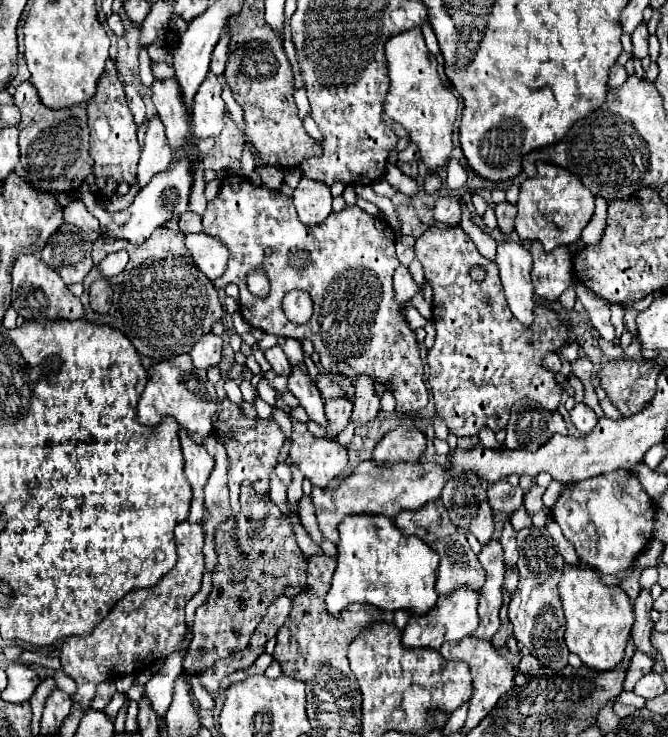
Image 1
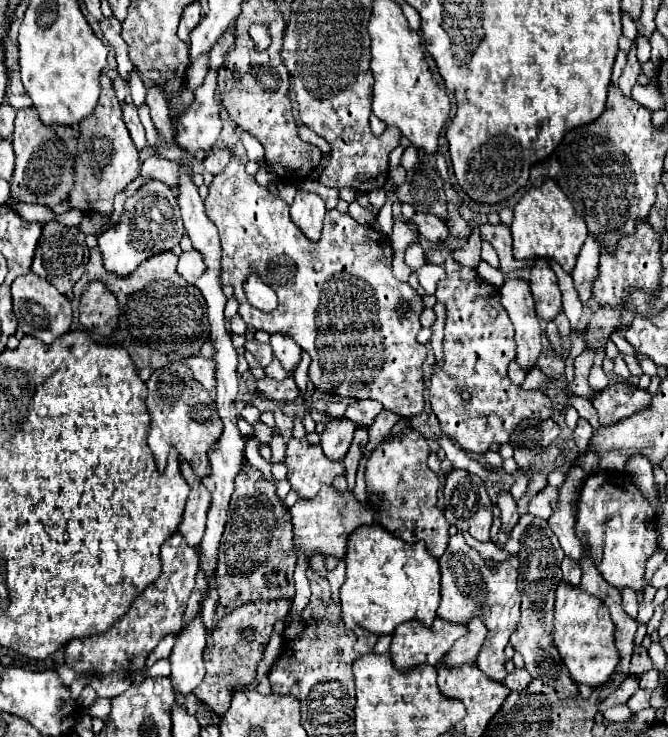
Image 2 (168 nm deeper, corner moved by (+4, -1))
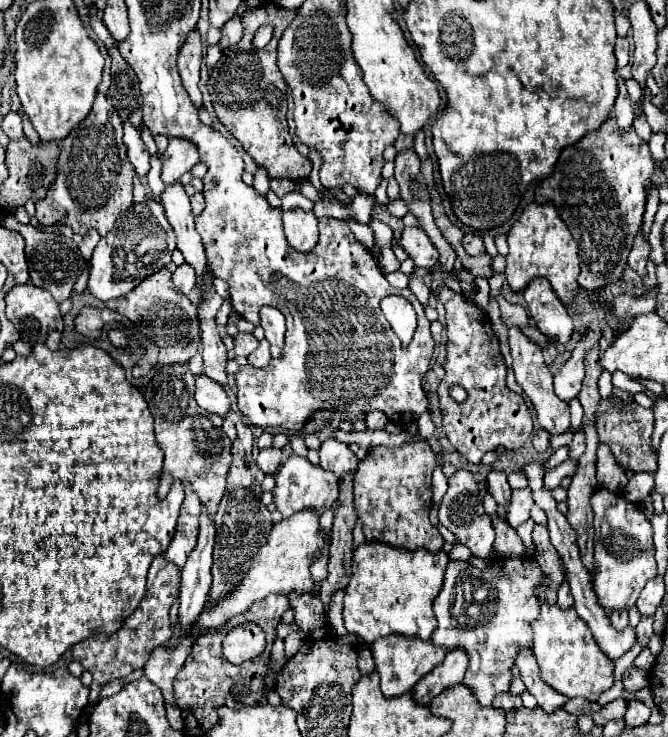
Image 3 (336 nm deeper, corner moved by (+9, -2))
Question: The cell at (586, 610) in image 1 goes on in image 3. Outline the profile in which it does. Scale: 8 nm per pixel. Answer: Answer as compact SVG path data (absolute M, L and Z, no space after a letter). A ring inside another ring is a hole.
M540 602L540 616L532 622L534 644L532 650L540 664L540 678L550 684L554 690L568 698L582 696L586 700L596 702L598 696L612 686L612 670L614 664L596 648L596 640L592 640L592 632L588 632L588 624L576 616L574 608L562 610L558 604Z

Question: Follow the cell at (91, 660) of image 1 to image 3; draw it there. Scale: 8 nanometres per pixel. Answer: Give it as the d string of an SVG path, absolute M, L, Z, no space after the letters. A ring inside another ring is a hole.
M158 554L148 570L148 592L146 598L140 602L140 606L124 620L124 624L112 634L112 636L96 636L88 640L80 640L72 646L72 660L80 662L84 670L88 670L94 676L94 682L106 684L116 678L124 678L136 668L144 666L144 660L152 654L152 648L158 648L164 640L172 636L170 628L170 608L178 600L180 594L180 570L176 564L168 564L164 560L164 554Z

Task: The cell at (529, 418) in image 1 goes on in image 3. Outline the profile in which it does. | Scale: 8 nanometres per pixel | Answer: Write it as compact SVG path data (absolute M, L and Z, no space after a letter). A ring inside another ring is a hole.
M544 430L534 432L534 436L532 436L532 444L534 444L534 448L536 448L538 454L542 454L542 452L548 450L548 440L550 440L550 434L548 434L548 432L544 432Z

